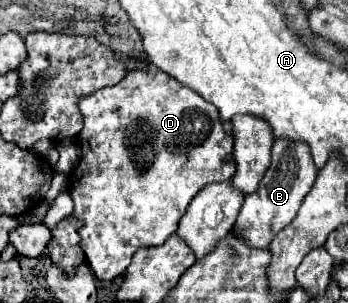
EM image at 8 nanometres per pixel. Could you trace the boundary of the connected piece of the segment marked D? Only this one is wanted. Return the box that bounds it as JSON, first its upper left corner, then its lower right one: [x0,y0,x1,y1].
[70,70,236,280]

